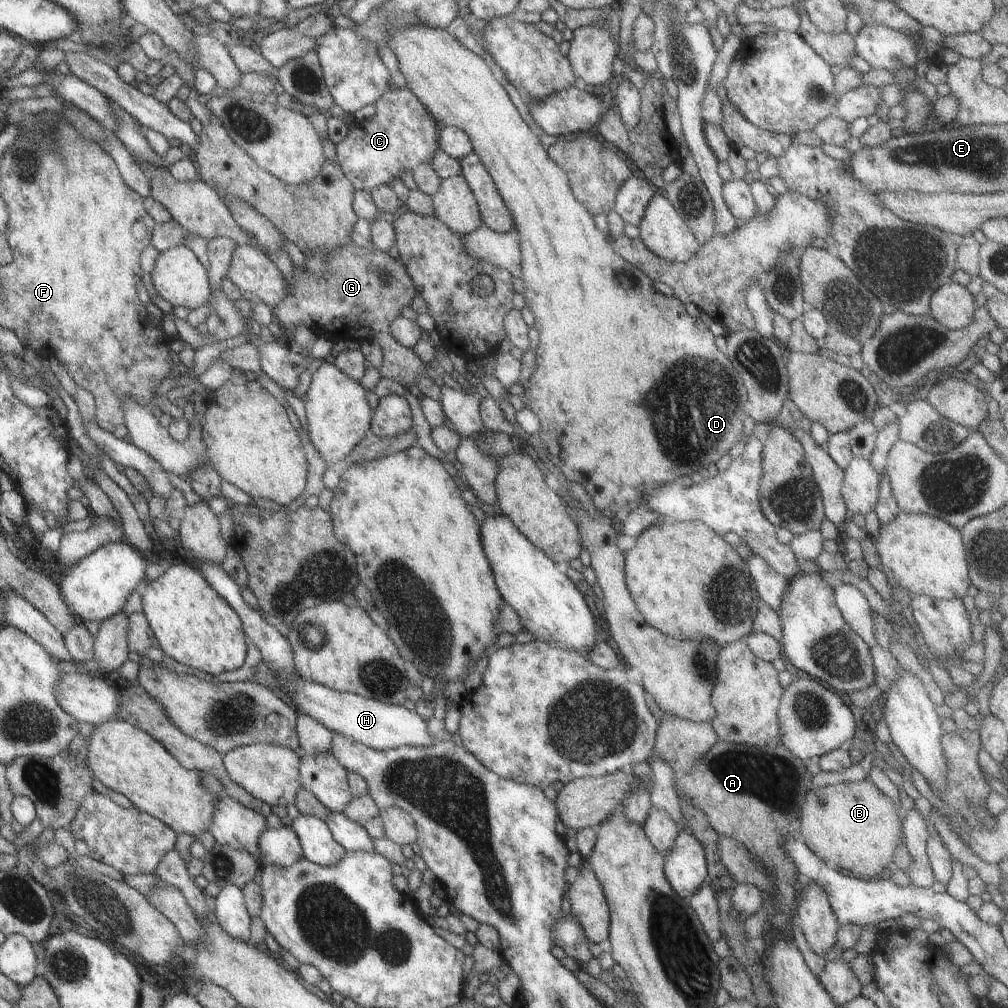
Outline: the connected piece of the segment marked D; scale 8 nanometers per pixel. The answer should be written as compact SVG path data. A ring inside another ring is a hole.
M408 24L402 28L390 30L388 46L398 60L398 68L404 74L407 89L425 106L425 109L436 120L439 127L454 126L464 131L470 138L473 152L480 158L488 174L492 176L496 190L500 192L506 208L512 212L512 220L516 224L518 240L520 240L520 254L522 254L522 280L524 282L524 298L527 308L535 316L535 327L539 332L539 342L536 349L536 369L532 372L531 378L527 380L526 392L521 394L524 406L534 412L539 419L540 429L535 435L539 436L548 448L551 462L560 468L560 472L566 476L568 482L578 482L592 498L597 510L603 517L613 523L619 523L616 516L623 506L629 504L630 510L644 507L642 496L650 488L656 488L660 484L672 484L681 482L683 476L690 476L694 472L701 472L708 468L711 463L716 463L722 456L729 454L728 451L736 442L745 439L743 421L748 418L747 402L748 390L742 384L742 378L736 372L735 365L730 362L727 355L714 344L714 335L702 321L692 318L686 311L685 304L682 304L674 296L658 292L654 288L654 281L630 264L627 260L620 258L612 250L608 235L604 234L596 225L594 218L583 204L576 200L572 194L569 180L563 168L560 168L553 160L550 160L546 148L540 139L528 127L522 119L520 112L510 99L508 92L495 78L490 66L478 54L463 46L452 34L444 28L428 28L422 24ZM640 304L652 304L658 308L658 324L644 324L644 310Z

